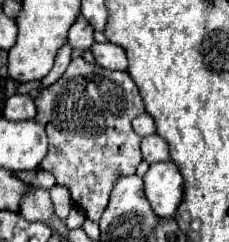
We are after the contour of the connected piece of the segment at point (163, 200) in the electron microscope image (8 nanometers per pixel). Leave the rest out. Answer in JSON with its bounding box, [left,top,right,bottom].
[143,161,183,217]

